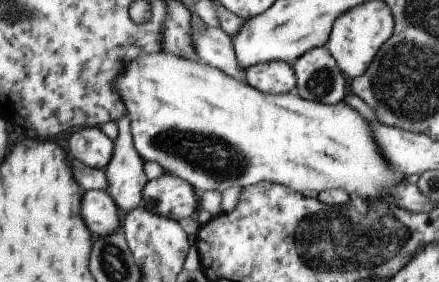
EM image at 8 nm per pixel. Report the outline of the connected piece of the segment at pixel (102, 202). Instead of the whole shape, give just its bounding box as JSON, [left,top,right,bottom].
[81,190,123,235]

